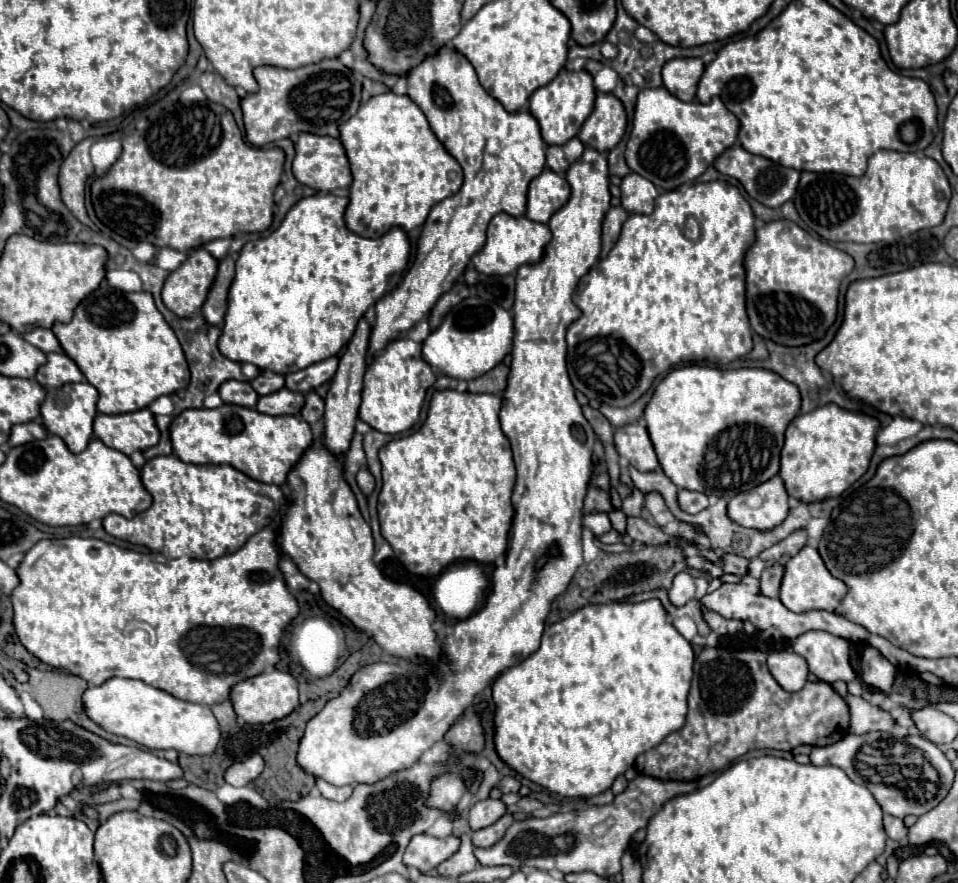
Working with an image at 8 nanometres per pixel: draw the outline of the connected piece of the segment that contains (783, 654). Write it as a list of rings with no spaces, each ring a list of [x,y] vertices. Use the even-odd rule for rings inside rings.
[[[791,648],[769,652],[767,666],[773,678],[787,692],[797,692],[807,682],[807,674],[809,674],[807,662],[803,660],[803,656],[795,654]]]

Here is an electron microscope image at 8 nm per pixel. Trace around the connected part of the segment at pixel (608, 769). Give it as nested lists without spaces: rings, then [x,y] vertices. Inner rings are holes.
[[[645,600],[645,602],[611,602],[611,604],[589,604],[569,618],[563,618],[555,624],[549,624],[543,632],[541,646],[537,652],[527,656],[523,662],[511,666],[505,670],[495,686],[493,686],[493,700],[495,700],[495,748],[497,754],[511,766],[515,768],[521,776],[529,778],[531,782],[557,792],[561,796],[569,798],[589,798],[605,792],[611,788],[615,778],[623,774],[627,768],[633,766],[635,758],[641,752],[647,752],[663,742],[663,738],[675,730],[679,730],[685,722],[687,714],[687,694],[689,694],[689,684],[691,684],[691,674],[693,674],[693,648],[691,644],[677,632],[677,628],[667,620],[667,612],[661,604],[661,600]]]

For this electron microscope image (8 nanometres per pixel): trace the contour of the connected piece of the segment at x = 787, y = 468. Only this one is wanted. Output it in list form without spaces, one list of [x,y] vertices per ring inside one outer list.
[[[825,404],[809,414],[795,416],[785,432],[779,472],[789,496],[801,502],[819,502],[841,496],[867,472],[877,432],[879,420],[875,416],[851,412],[837,404]]]

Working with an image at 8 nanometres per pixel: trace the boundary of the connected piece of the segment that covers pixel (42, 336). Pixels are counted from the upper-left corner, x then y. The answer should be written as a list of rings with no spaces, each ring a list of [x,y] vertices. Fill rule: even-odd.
[[[33,328],[31,332],[27,332],[25,336],[23,336],[29,344],[35,344],[39,350],[43,350],[45,354],[49,354],[49,352],[63,352],[63,348],[61,348],[61,344],[59,344],[59,340],[55,338],[55,334],[51,332],[51,330],[47,330],[47,328]]]

